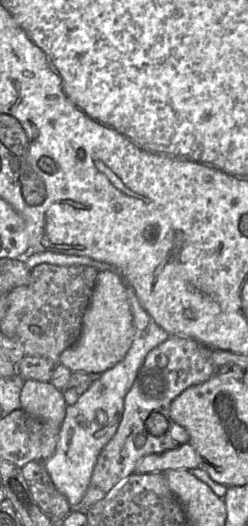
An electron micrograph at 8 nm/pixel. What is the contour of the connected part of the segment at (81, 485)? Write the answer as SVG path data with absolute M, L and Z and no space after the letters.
M129 290L129 302L135 334L127 354L114 367L94 379L74 405L66 403L66 415L60 426L55 452L43 461L56 489L67 498L72 508L77 507L83 499L97 458L119 427L125 396L132 387L144 359L151 350L171 336L143 309L132 290Z

